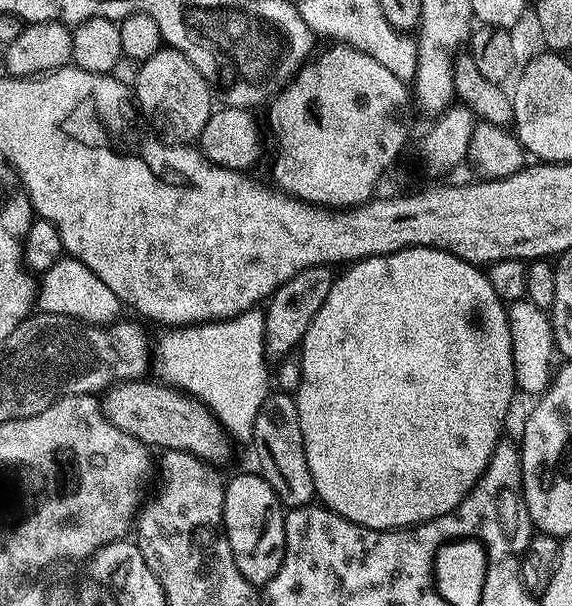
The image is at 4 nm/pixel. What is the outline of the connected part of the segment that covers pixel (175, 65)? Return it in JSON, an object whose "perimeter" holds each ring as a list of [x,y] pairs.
{"perimeter":[[[163,46],[161,51],[152,53],[152,57],[141,60],[138,76],[132,88],[136,106],[144,116],[145,122],[159,136],[178,145],[190,145],[208,125],[212,110],[212,88],[206,78],[174,47]]]}

